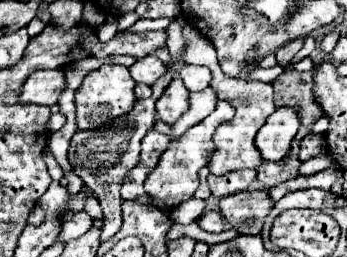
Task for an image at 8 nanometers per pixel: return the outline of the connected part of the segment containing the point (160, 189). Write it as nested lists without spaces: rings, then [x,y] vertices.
[[[218,100],[216,110],[208,118],[204,118],[200,124],[194,124],[180,138],[170,142],[168,150],[160,156],[158,166],[144,180],[144,190],[154,198],[154,206],[170,208],[170,206],[176,206],[176,204],[192,198],[192,194],[198,188],[198,172],[200,172],[200,168],[206,166],[206,158],[214,150],[212,134],[222,122],[230,120],[234,114],[236,114],[236,108],[228,100]]]

